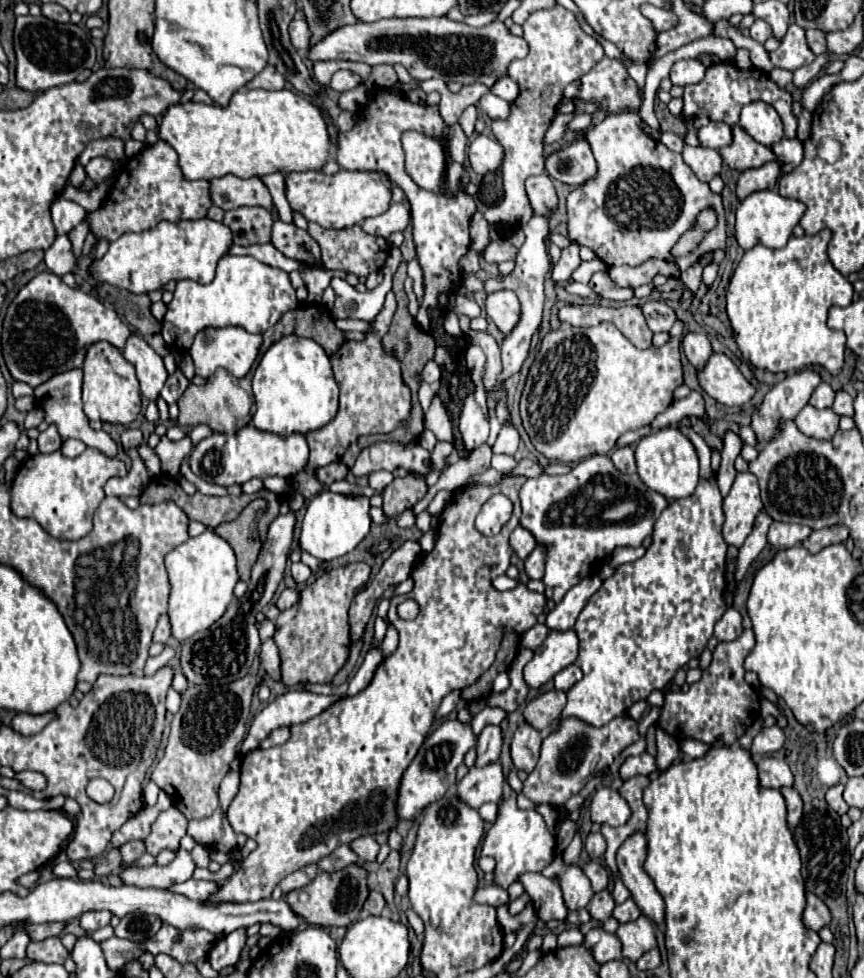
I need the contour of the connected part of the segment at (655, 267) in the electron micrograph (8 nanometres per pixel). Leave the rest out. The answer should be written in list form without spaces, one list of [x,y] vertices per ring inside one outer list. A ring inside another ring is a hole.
[[[648,260],[640,266],[614,266],[608,274],[620,288],[638,288],[642,284],[652,284],[656,274],[674,276],[678,274],[678,268],[666,260]]]

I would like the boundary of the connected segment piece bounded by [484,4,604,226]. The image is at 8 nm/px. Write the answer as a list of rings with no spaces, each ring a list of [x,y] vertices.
[[[556,4],[554,8],[536,10],[524,22],[524,40],[528,42],[528,56],[522,60],[514,60],[508,64],[508,76],[518,84],[520,92],[516,100],[510,104],[510,116],[506,120],[492,120],[492,134],[504,146],[506,156],[502,164],[502,178],[504,178],[504,200],[500,204],[489,206],[484,212],[484,218],[490,224],[504,224],[524,226],[532,212],[526,200],[524,180],[534,174],[542,174],[544,156],[542,156],[542,136],[550,126],[556,108],[562,102],[564,88],[588,74],[602,58],[604,48],[602,44],[586,34],[570,10]]]

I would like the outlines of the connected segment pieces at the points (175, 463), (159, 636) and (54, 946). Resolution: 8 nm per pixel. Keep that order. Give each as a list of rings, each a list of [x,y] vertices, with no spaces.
[[[186,434],[182,440],[178,442],[172,442],[168,440],[166,436],[160,440],[160,444],[156,446],[156,454],[160,456],[160,462],[162,462],[162,470],[168,474],[168,476],[176,476],[178,470],[180,470],[180,462],[184,456],[188,456],[192,450],[192,440],[190,436]]]
[[[166,614],[158,620],[158,626],[156,626],[154,632],[156,632],[156,634],[152,636],[152,640],[166,644],[166,640],[170,638],[170,622],[168,622],[168,616],[166,616]]]
[[[60,938],[50,940],[30,941],[27,947],[27,957],[36,962],[64,962],[68,958],[68,950],[62,946]]]

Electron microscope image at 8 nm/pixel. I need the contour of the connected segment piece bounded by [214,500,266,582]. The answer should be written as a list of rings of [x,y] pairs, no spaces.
[[[254,500],[242,510],[238,520],[232,520],[230,524],[220,524],[214,530],[220,538],[224,538],[234,548],[240,580],[244,582],[250,580],[250,570],[262,548],[262,542],[258,538],[258,528],[256,528],[256,514],[258,510],[262,510],[262,506],[266,506],[264,500]]]

